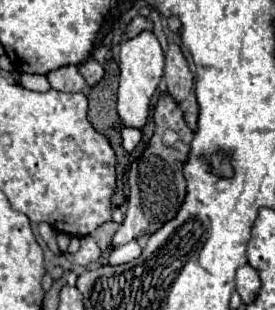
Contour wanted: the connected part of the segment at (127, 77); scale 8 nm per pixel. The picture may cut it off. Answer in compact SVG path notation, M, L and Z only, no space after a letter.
M149 31L139 33L137 37L121 43L121 59L119 59L119 89L117 89L117 113L121 123L131 129L143 129L149 117L151 97L163 75L163 51L157 37Z

